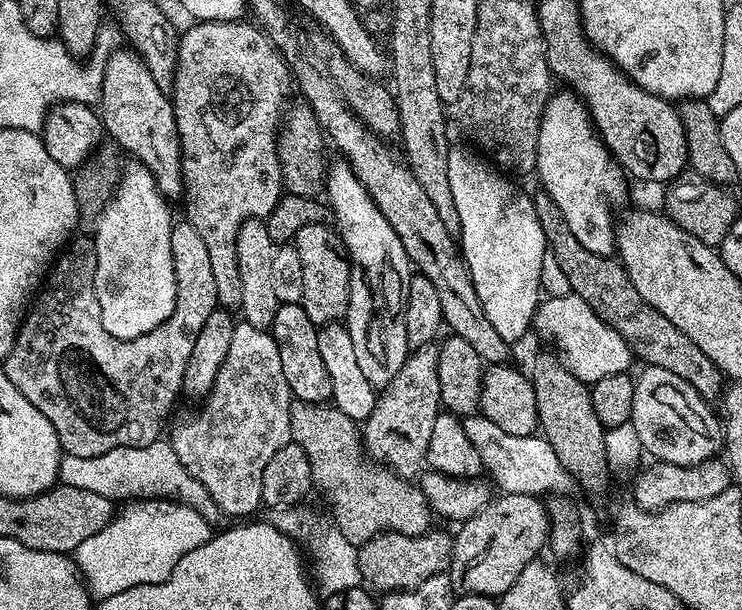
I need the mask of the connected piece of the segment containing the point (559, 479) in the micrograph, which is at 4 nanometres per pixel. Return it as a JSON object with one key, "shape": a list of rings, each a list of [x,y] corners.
{"shape":[[[479,414],[463,417],[463,421],[470,442],[474,442],[474,448],[478,450],[478,458],[483,471],[489,472],[487,475],[501,493],[530,494],[541,497],[553,490],[564,494],[569,491],[568,487],[573,487],[574,477],[559,461],[553,446],[544,436],[540,434],[530,436],[506,434],[506,430],[502,430],[502,426],[494,426],[494,422],[490,422],[490,418]]]}

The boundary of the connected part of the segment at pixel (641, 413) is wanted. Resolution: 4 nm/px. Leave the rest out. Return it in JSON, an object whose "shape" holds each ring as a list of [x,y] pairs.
{"shape":[[[648,366],[643,370],[645,372],[641,376],[635,377],[634,410],[630,422],[634,430],[638,430],[638,438],[645,453],[649,457],[652,455],[657,461],[666,460],[678,466],[694,466],[713,459],[719,453],[716,451],[724,448],[724,429],[721,417],[708,409],[711,408],[709,401],[700,395],[697,388],[690,386],[690,382],[678,378],[678,374],[670,374],[670,370],[655,366]]]}

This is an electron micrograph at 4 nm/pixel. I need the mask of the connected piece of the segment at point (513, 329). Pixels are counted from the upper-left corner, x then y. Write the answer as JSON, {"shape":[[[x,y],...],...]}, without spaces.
{"shape":[[[456,146],[449,147],[448,150],[448,159],[458,162],[458,203],[460,205],[458,246],[462,251],[464,264],[472,273],[474,290],[482,302],[482,310],[486,310],[486,318],[490,318],[494,330],[498,330],[498,334],[502,334],[504,340],[515,342],[530,332],[536,309],[542,299],[540,275],[542,258],[546,251],[544,235],[542,226],[538,222],[538,214],[532,205],[532,196],[529,193],[519,192],[508,181],[511,179],[503,171],[497,170],[479,151],[476,152],[471,152],[468,148],[456,148]]]}

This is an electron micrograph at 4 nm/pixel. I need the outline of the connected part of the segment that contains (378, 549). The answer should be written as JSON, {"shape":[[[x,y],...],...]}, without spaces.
{"shape":[[[425,530],[419,534],[407,532],[383,532],[370,542],[359,545],[358,566],[361,581],[369,589],[380,594],[402,592],[405,588],[417,588],[426,578],[441,575],[452,561],[453,533]]]}

